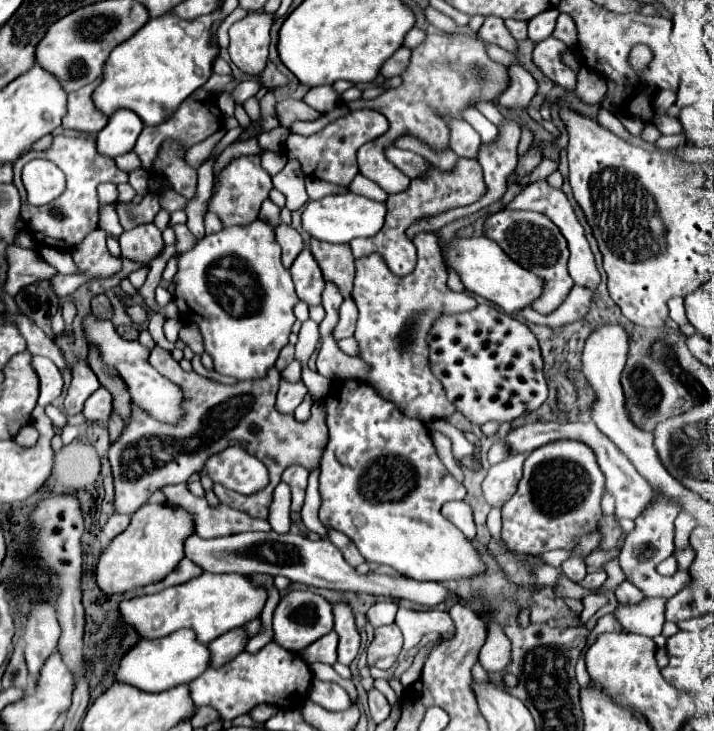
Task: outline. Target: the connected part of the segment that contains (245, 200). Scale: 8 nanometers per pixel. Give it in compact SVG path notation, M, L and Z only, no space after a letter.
M257 155L233 159L221 171L219 181L221 183L217 187L217 193L211 201L211 205L209 205L209 211L219 215L219 219L223 221L223 227L241 227L241 225L249 225L251 221L255 221L259 215L261 203L269 197L269 191L273 189L271 175L261 167L261 159Z

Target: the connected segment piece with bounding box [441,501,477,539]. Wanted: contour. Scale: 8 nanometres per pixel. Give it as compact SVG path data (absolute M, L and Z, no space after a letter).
M449 501L447 505L443 505L441 513L467 537L467 539L475 539L477 527L473 521L473 511L465 501Z

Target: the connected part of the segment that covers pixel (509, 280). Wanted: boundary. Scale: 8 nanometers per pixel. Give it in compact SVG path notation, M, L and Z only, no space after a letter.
M485 235L469 239L457 237L451 245L447 245L445 259L449 267L453 267L461 275L461 281L469 293L481 295L483 299L499 305L507 315L531 307L531 303L543 293L543 279L537 277L533 271L517 265L495 241Z

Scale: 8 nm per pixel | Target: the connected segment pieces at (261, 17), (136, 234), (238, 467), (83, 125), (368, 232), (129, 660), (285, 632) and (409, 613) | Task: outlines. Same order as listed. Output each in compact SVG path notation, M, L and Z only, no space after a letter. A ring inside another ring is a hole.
M249 13L229 29L229 57L247 75L261 75L269 53L269 29L273 15Z
M153 223L137 225L131 231L123 231L119 243L121 243L121 257L135 261L143 267L149 267L151 259L155 259L163 249L161 231Z
M231 445L229 449L213 455L203 471L223 487L229 487L233 491L239 489L263 489L269 483L269 475L265 465L257 459L245 453L241 445Z
M101 79L93 81L91 85L85 85L79 91L69 93L69 107L67 107L67 115L63 117L63 127L95 135L107 125L109 117L99 113L99 109L95 107L95 103L91 99L91 95L99 83L101 83ZM95 125L103 125L103 127L95 127Z
M343 193L343 195L327 195L319 201L309 201L303 211L303 229L319 239L333 245L347 245L355 237L373 237L385 221L385 203L367 199L363 195L355 193Z
M179 629L179 633L171 633L161 639L139 641L121 659L121 665L117 669L117 681L127 681L129 685L135 685L137 689L143 689L147 693L159 693L175 685L191 683L209 667L209 661L211 661L209 647L199 643L191 629Z
M291 591L279 601L275 609L273 629L273 641L283 649L297 653L333 629L333 607L321 595L315 595L311 591Z
M399 609L395 623L405 637L403 649L415 647L421 641L421 637L431 633L431 631L445 635L445 633L451 633L455 629L449 613L443 609L427 609L427 611Z

